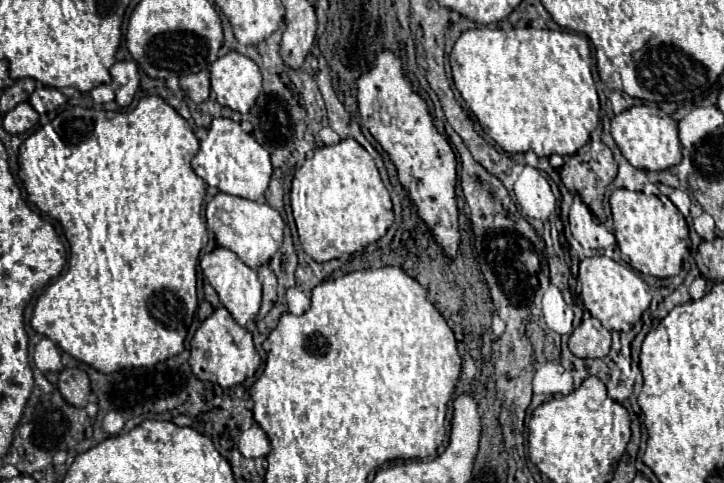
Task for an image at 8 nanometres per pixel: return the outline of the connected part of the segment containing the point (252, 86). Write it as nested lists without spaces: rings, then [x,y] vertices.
[[[234,50],[212,64],[210,82],[216,100],[242,114],[254,106],[262,90],[262,74],[256,62]]]

